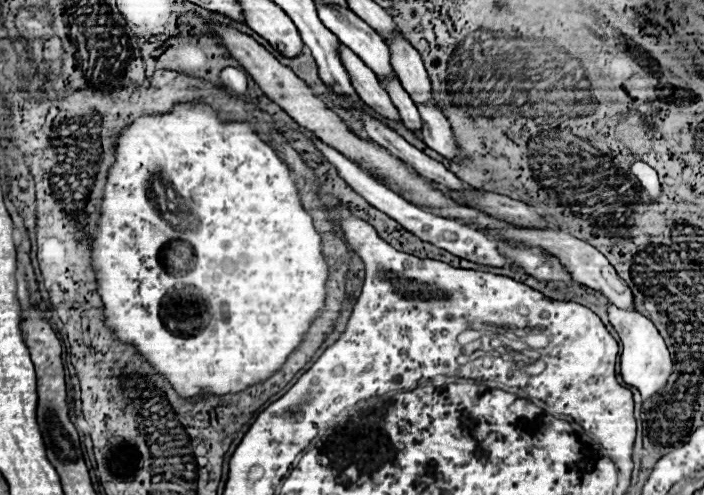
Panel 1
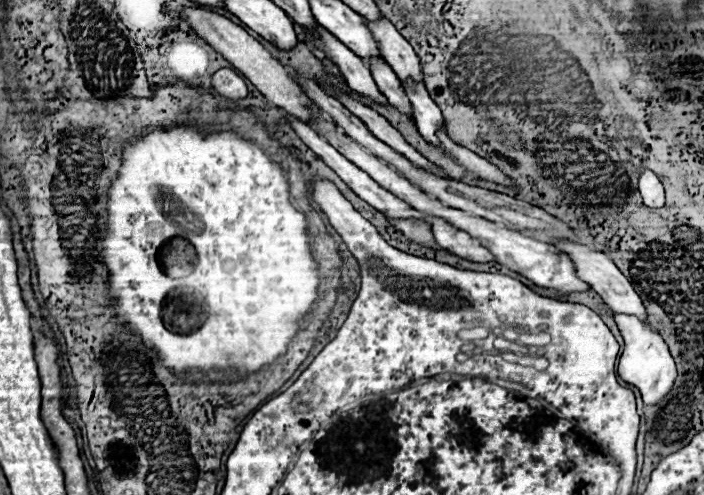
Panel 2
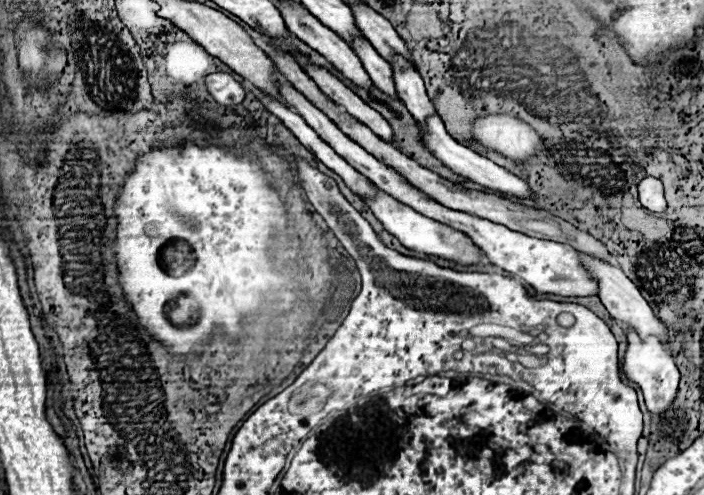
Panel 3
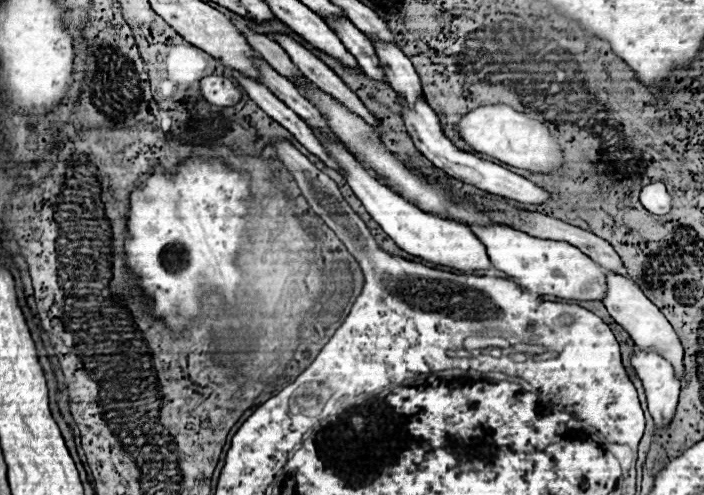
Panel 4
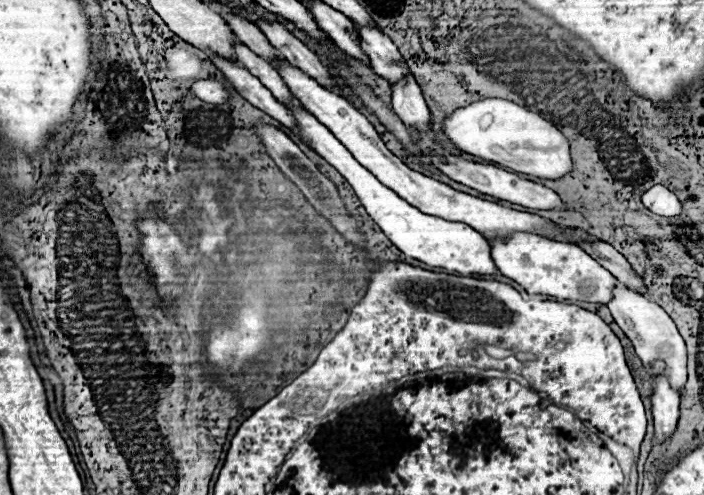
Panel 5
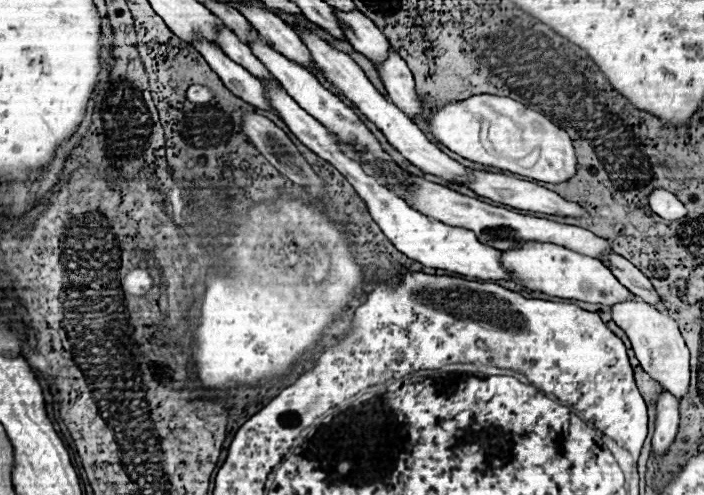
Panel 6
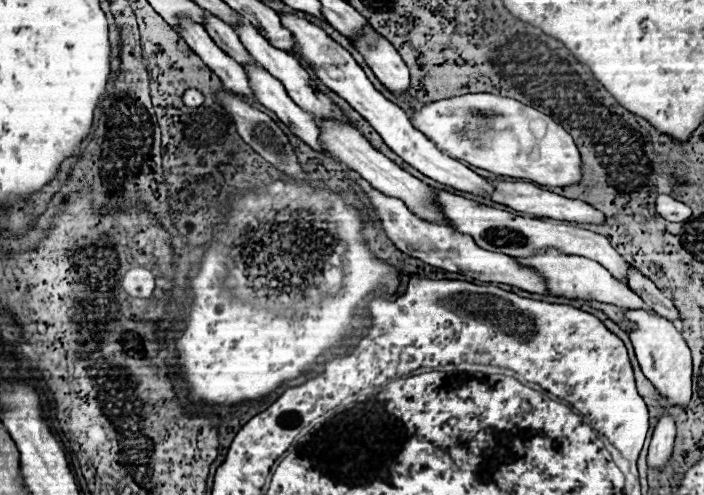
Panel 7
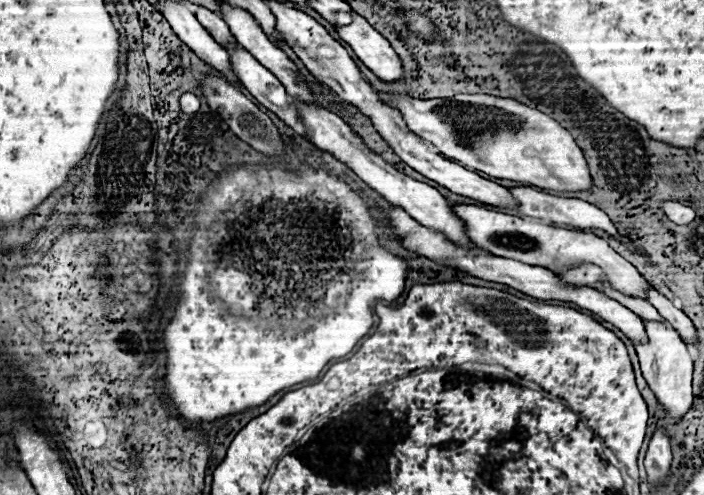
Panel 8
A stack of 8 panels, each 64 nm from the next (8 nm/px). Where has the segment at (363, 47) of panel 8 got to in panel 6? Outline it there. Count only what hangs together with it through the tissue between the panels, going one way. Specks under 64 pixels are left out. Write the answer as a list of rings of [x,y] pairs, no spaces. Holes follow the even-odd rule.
[[[390,48],[386,60],[382,64],[378,64],[376,70],[388,90],[388,98],[408,116],[420,116],[422,108],[420,108],[420,100],[414,92],[412,72],[408,70],[406,62],[398,56],[398,52],[394,52]]]

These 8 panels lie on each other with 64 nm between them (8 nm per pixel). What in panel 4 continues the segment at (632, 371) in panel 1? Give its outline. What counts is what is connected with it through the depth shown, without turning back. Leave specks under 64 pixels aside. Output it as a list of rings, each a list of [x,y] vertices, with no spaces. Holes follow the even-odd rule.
[[[634,350],[632,368],[644,384],[648,410],[656,422],[656,428],[666,430],[674,418],[680,394],[680,382],[674,378],[674,368],[670,368],[670,362],[662,356],[642,350]]]

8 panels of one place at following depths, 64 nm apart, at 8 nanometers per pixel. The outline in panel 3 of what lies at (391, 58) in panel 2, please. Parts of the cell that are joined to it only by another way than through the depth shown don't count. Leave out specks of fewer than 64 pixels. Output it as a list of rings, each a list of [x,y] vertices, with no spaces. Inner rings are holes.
[[[348,4],[354,14],[354,24],[364,32],[364,38],[378,50],[380,56],[390,58],[390,54],[402,54],[404,58],[410,58],[410,52],[404,44],[404,40],[396,34],[392,24],[382,18],[378,12],[370,10],[366,4]]]

